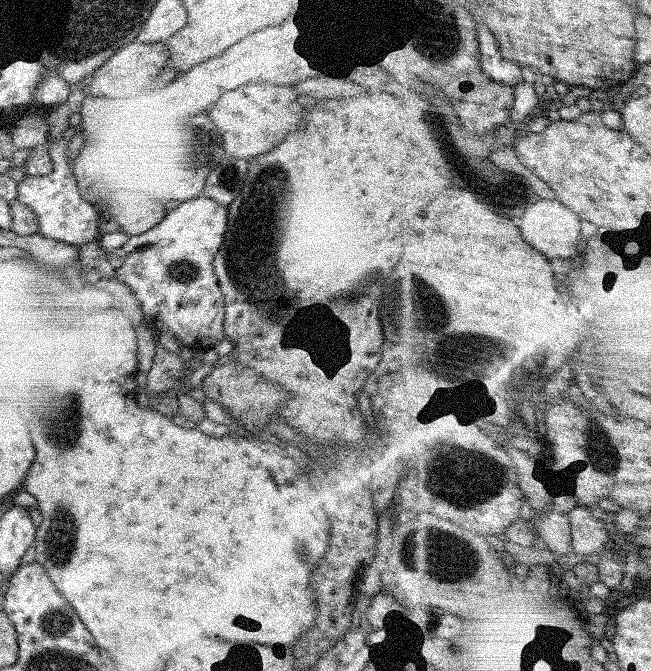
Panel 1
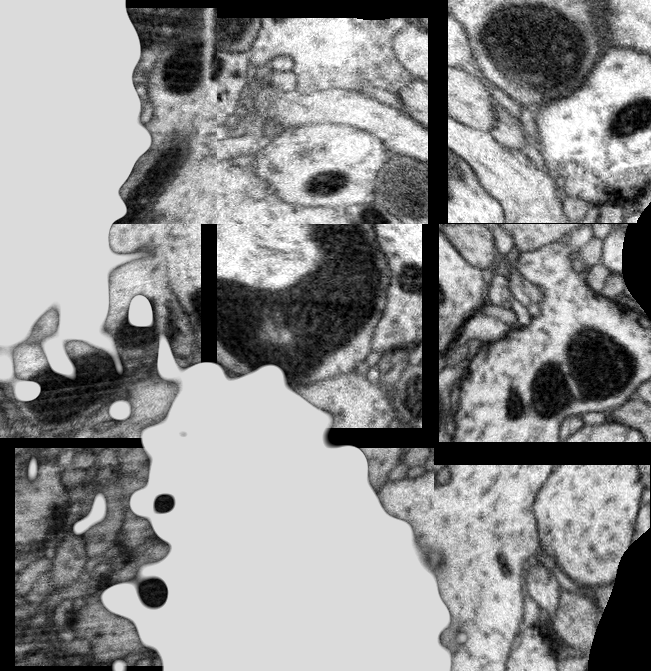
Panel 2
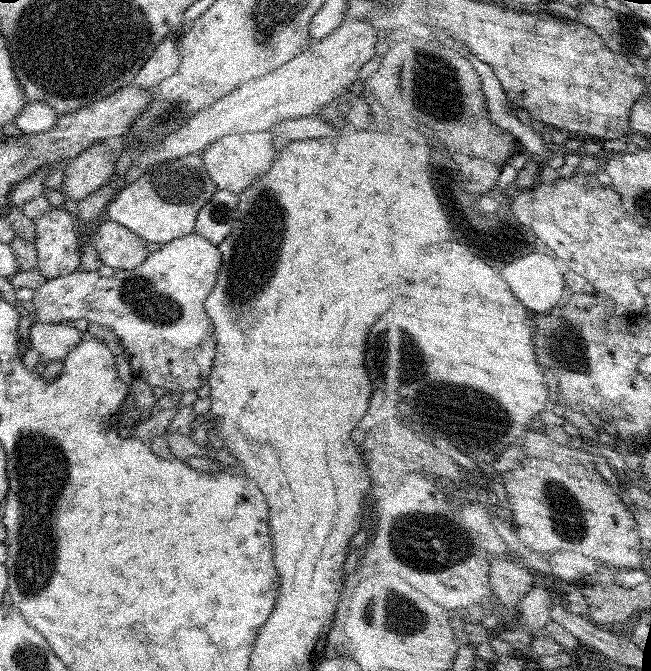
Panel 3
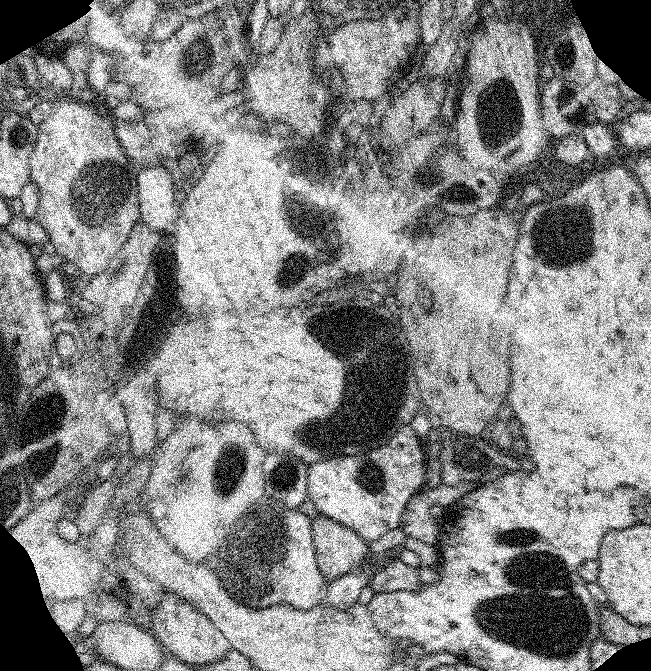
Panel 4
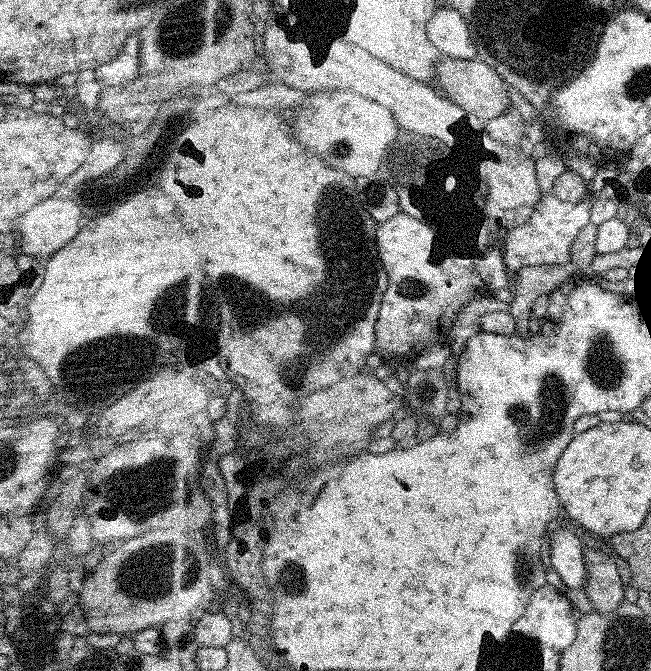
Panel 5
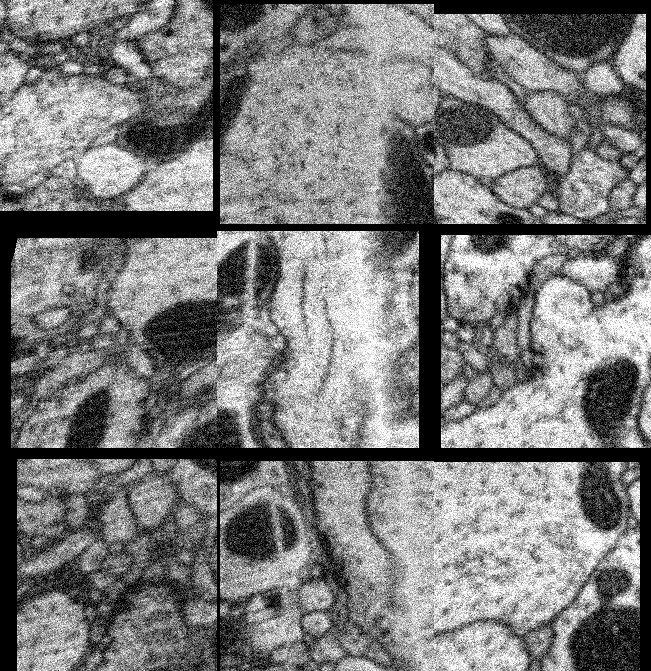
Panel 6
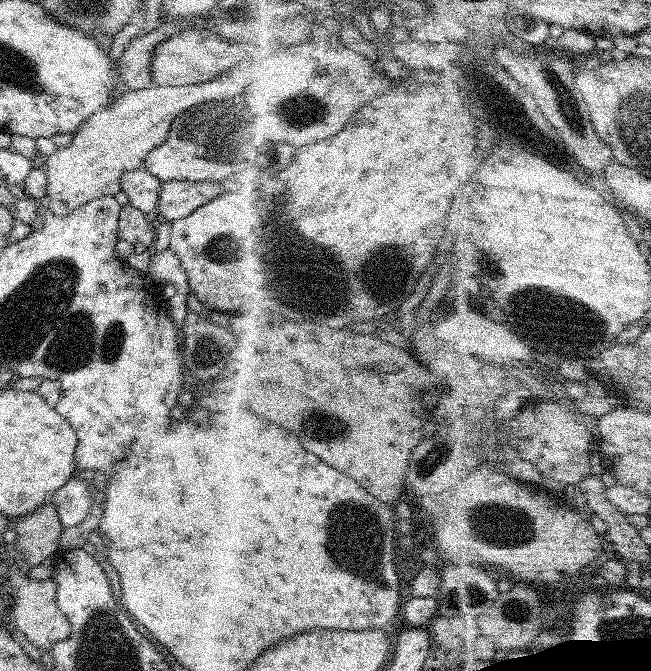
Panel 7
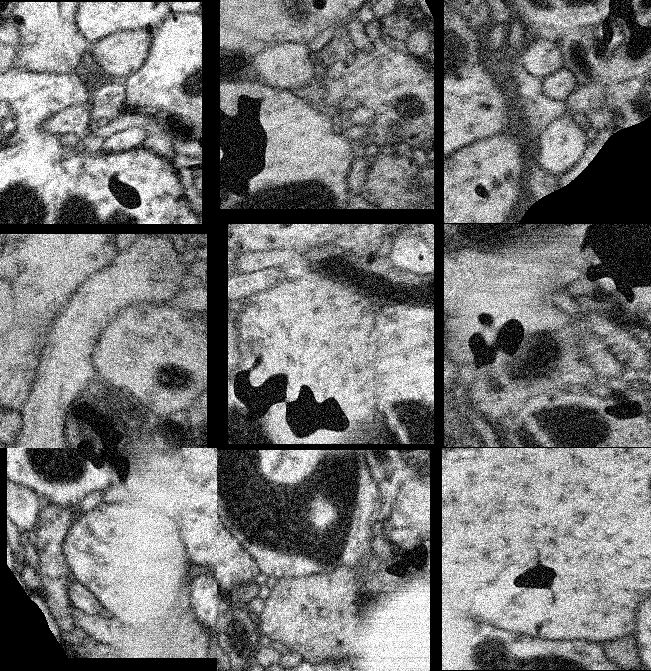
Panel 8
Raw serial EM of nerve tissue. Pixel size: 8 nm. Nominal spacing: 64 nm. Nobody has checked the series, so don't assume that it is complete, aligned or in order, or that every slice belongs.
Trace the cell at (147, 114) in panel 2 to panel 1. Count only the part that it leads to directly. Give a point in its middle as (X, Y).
(495, 66)

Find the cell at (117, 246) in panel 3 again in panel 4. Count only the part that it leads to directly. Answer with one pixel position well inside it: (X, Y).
(338, 551)

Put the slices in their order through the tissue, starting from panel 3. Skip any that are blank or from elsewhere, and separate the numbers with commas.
3, 6, 1, 5, 8, 2, 4, 7

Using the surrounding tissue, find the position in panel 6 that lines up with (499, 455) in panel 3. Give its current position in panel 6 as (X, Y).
(158, 362)

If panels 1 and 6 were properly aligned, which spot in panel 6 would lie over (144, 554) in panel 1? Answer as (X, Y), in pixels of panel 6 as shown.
(518, 527)

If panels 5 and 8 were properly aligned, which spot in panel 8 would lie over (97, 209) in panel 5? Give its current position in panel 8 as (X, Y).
(236, 73)

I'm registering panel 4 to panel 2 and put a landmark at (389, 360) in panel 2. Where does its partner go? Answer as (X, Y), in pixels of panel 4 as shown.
(428, 441)

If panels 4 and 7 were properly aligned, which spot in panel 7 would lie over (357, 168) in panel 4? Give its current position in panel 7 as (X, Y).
(537, 378)

